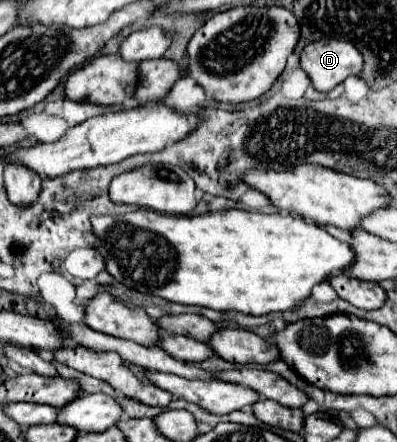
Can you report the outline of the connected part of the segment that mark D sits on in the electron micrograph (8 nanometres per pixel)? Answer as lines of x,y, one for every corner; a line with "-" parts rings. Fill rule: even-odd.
319,39
301,51
301,67
317,91
331,91
349,75
361,73
363,55
349,41

